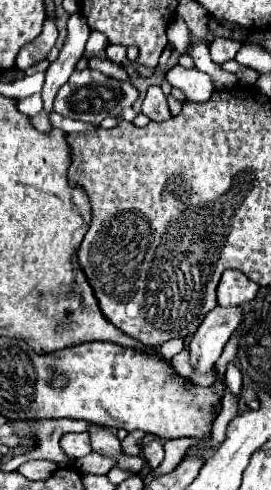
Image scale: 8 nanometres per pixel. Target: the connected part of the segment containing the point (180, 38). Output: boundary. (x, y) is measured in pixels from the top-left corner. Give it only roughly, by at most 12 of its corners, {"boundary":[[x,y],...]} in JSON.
{"boundary":[[176,16],[167,26],[168,41],[189,55],[189,31]]}

